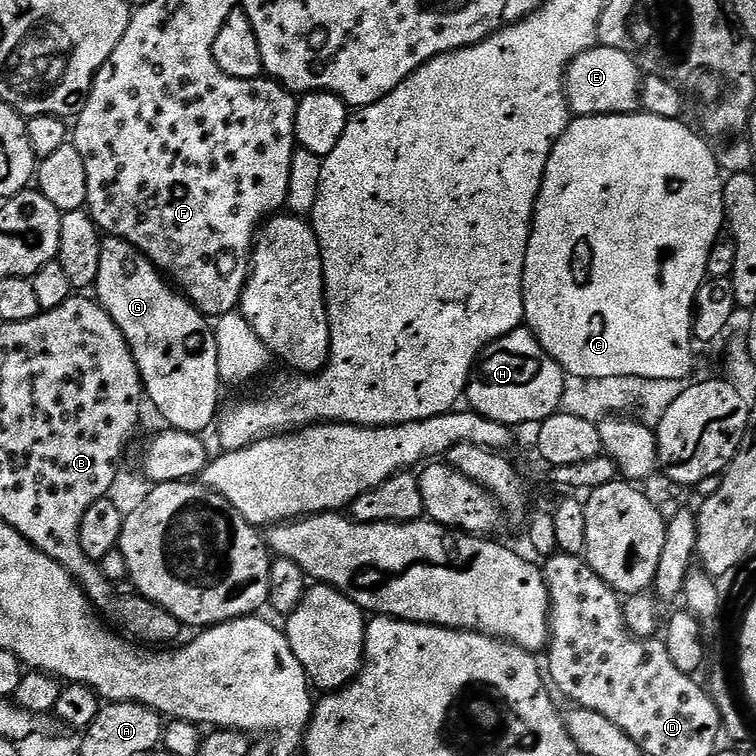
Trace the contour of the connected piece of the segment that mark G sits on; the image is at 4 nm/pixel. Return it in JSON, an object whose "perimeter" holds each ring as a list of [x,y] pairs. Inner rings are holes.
{"perimeter":[[[105,235],[101,239],[100,246],[102,248],[102,258],[98,262],[98,278],[94,285],[95,299],[108,311],[114,318],[114,322],[118,326],[118,330],[122,330],[122,334],[126,338],[126,342],[132,351],[134,362],[140,371],[140,381],[144,384],[144,395],[147,403],[152,403],[156,407],[156,412],[165,421],[163,422],[169,428],[176,428],[179,432],[195,432],[204,434],[208,427],[215,425],[218,420],[218,413],[221,411],[220,404],[220,388],[222,389],[222,381],[218,374],[218,342],[213,325],[210,323],[209,317],[203,316],[195,306],[188,301],[187,296],[181,294],[165,277],[159,272],[154,265],[140,253],[130,242],[126,242],[117,236]]]}

